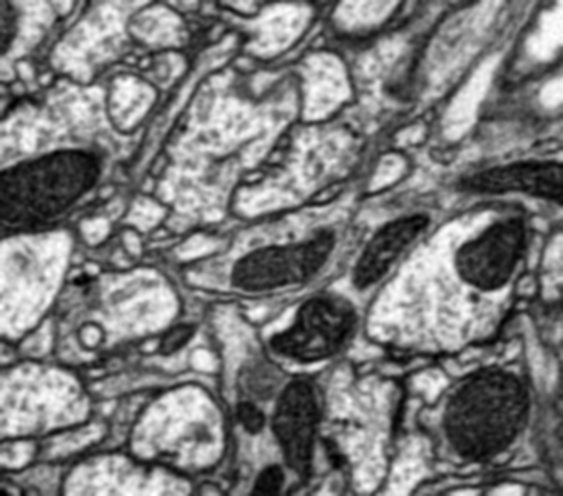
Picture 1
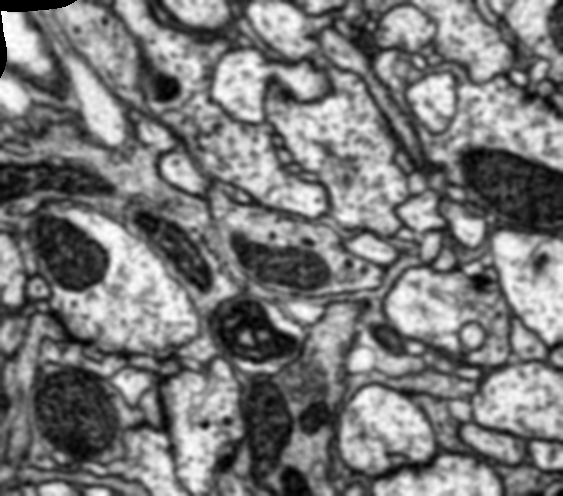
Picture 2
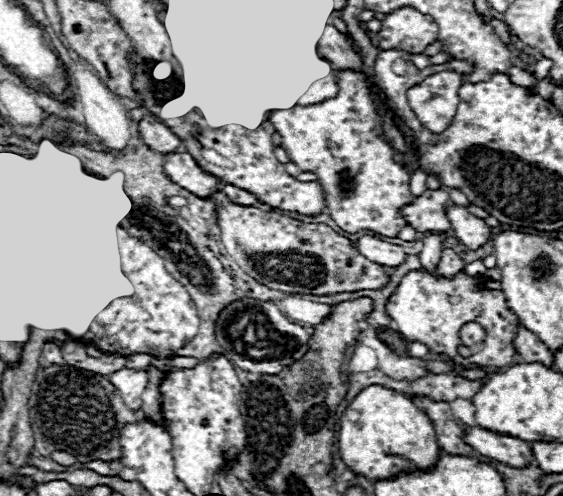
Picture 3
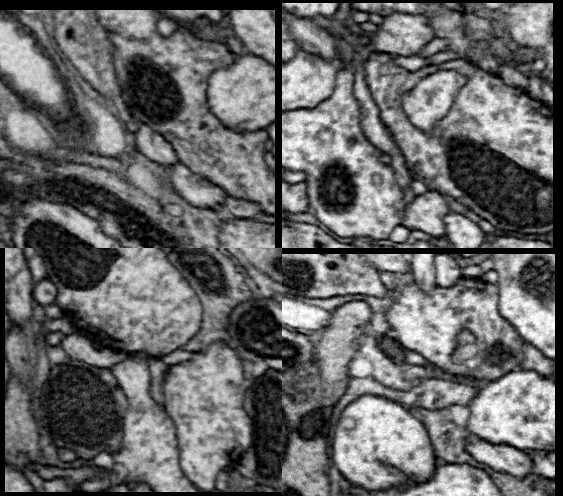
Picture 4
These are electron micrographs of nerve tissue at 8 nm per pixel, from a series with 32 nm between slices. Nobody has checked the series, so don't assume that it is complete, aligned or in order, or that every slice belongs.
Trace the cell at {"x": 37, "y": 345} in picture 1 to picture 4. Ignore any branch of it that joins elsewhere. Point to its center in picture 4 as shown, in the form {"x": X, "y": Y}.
{"x": 533, "y": 360}

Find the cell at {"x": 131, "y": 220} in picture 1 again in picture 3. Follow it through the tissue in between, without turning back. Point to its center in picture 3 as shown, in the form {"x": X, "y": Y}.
{"x": 426, "y": 214}

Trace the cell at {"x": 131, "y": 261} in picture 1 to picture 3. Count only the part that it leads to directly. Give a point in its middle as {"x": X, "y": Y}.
{"x": 450, "y": 264}

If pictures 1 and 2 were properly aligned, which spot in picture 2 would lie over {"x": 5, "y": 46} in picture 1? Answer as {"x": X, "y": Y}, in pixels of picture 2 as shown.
{"x": 557, "y": 46}

